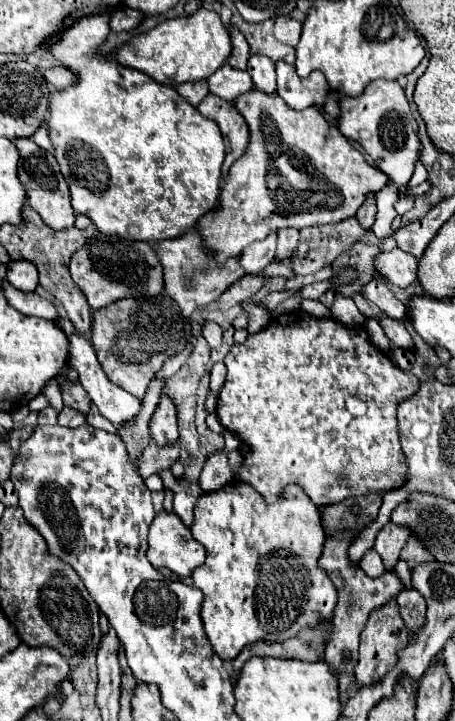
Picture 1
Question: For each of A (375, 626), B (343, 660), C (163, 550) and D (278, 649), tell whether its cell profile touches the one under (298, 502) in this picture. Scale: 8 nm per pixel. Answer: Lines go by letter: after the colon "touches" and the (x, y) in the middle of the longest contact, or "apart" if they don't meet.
A: apart
B: touches (329, 577)
C: touches (203, 548)
D: touches (277, 641)

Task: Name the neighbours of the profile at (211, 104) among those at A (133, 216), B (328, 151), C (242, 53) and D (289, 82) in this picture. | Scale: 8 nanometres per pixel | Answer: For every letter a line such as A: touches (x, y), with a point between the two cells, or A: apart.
A: touches (222, 138)
B: touches (248, 139)
C: apart
D: apart

